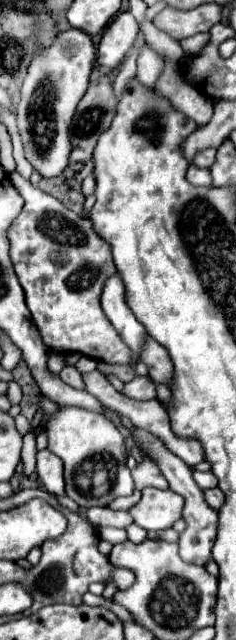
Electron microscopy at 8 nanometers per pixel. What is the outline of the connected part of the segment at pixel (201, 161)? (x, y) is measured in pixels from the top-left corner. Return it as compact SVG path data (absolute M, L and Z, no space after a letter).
M204 149L202 153L198 153L198 157L194 157L194 165L198 167L210 167L216 159L216 149Z

